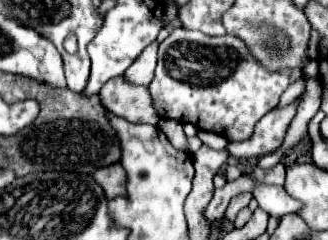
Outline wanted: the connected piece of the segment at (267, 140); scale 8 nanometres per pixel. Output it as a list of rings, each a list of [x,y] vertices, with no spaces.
[[[299,99],[295,103],[291,103],[291,105],[287,105],[285,109],[275,109],[271,113],[267,113],[255,125],[255,131],[247,141],[227,145],[229,157],[237,157],[237,159],[247,157],[245,149],[249,149],[249,157],[263,157],[263,155],[273,153],[275,149],[279,149],[283,139],[285,139],[287,127],[289,127],[291,119],[295,117],[297,105],[299,105]]]

